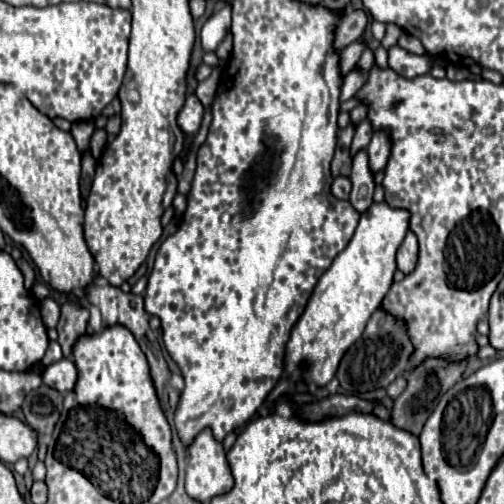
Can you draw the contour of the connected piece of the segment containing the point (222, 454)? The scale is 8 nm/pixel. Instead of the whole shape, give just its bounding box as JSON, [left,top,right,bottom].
[186,427,234,503]

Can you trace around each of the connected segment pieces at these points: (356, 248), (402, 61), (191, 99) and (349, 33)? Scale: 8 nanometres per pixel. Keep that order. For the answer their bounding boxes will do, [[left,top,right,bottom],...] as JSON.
[[286,201,410,387],[388,45,432,79],[178,95,204,135],[336,9,368,49]]

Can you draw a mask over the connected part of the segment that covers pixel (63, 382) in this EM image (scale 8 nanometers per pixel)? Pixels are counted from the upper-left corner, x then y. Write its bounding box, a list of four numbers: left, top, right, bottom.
[42,359,78,393]

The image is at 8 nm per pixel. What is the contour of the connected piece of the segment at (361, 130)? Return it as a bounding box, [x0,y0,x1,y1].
[352,117,372,155]

